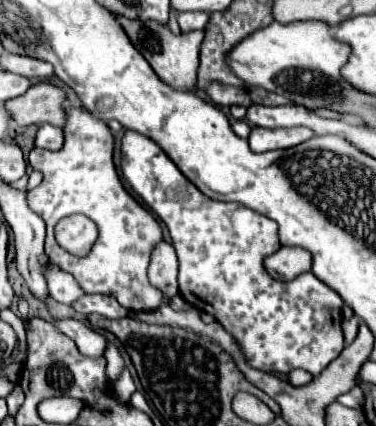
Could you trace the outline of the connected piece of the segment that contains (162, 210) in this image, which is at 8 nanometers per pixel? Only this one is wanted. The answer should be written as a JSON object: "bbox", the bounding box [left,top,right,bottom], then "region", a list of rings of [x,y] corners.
{"bbox":[121,131,345,375],"region":[[[125,131],[121,139],[121,173],[135,195],[167,225],[175,253],[179,257],[179,293],[189,305],[211,313],[239,341],[251,367],[271,373],[289,373],[303,367],[311,375],[319,375],[345,347],[341,333],[343,299],[337,291],[306,272],[289,283],[275,281],[263,269],[263,257],[279,249],[277,223],[265,215],[239,205],[205,197],[167,157],[167,153],[149,137]]]}

